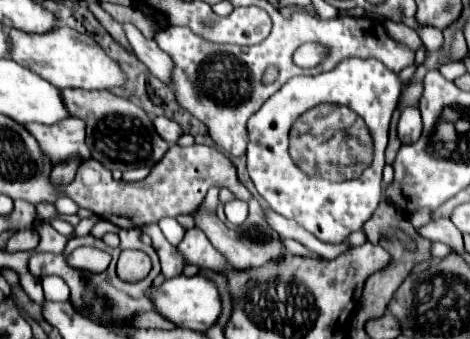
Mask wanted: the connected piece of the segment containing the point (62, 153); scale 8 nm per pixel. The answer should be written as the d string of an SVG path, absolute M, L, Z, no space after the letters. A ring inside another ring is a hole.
M70 117L68 121L60 121L56 125L24 125L40 143L46 155L50 155L52 163L60 163L70 155L82 155L82 159L88 159L88 147L84 143L84 121Z

